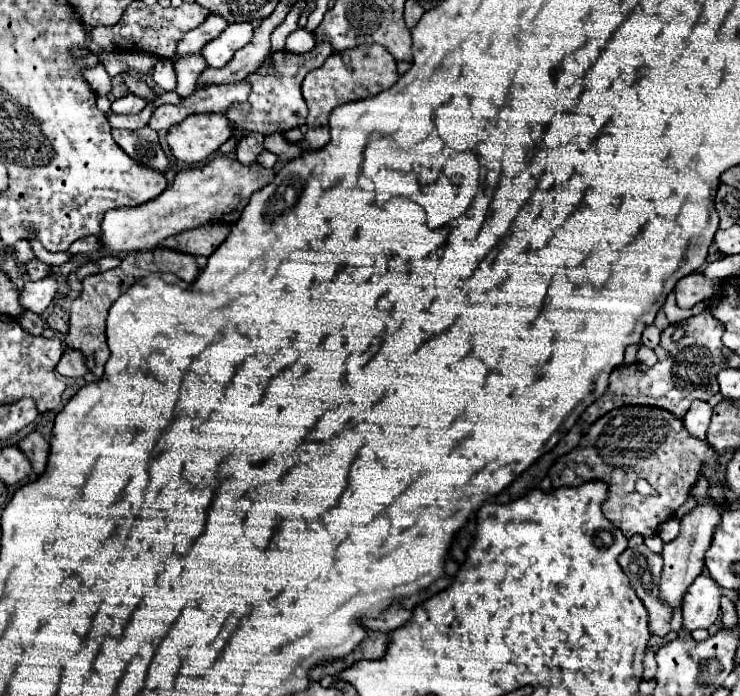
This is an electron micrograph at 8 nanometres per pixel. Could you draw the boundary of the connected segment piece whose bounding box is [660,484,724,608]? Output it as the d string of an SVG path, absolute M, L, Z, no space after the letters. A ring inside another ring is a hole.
M716 484L708 490L710 502L702 502L696 504L696 508L692 512L688 512L682 520L680 520L680 534L668 542L662 550L662 558L664 558L664 570L662 570L662 578L660 578L660 596L664 602L668 602L672 608L682 604L682 598L688 590L688 586L692 584L692 580L702 574L704 570L704 554L712 542L712 530L716 526L716 522L720 522L720 506L724 502L724 490L722 484Z

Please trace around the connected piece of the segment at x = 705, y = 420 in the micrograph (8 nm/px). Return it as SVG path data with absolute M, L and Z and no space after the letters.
M692 402L688 414L684 416L684 428L698 440L706 442L706 430L710 424L710 416L712 416L712 406L708 402Z

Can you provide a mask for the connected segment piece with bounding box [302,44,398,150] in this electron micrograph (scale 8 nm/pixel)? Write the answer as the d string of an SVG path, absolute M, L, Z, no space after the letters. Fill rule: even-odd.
M380 44L358 46L352 50L334 52L320 68L308 72L308 76L302 82L302 94L304 94L304 100L308 104L308 120L306 120L308 132L304 134L308 148L318 150L330 142L328 116L336 106L352 102L352 100L362 100L362 98L374 96L378 92L384 92L390 86L394 86L396 80L398 80L396 60Z

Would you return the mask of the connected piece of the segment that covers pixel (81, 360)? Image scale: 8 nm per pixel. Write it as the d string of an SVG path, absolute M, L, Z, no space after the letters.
M66 350L60 358L60 362L56 364L56 372L66 376L66 378L80 378L88 372L86 368L86 358L82 352L78 350Z

